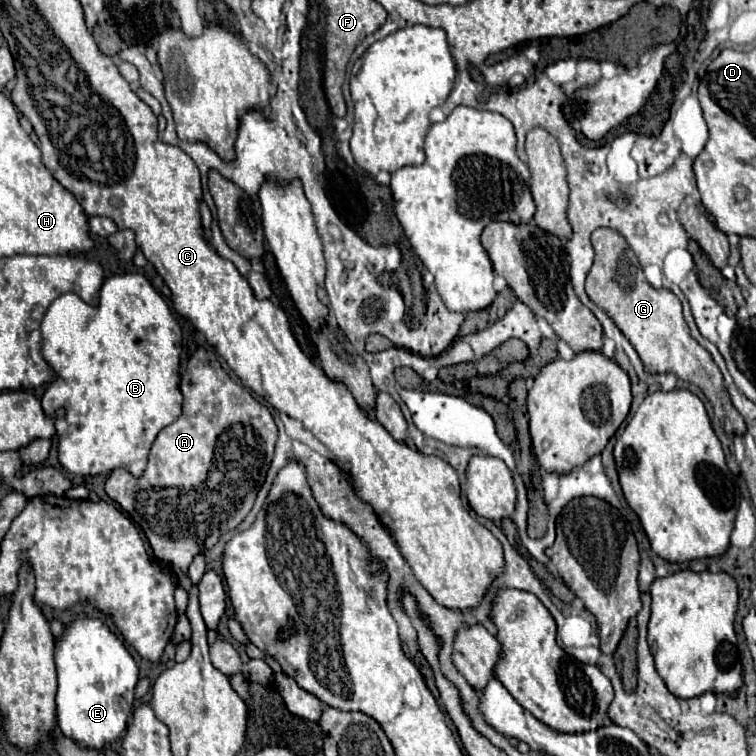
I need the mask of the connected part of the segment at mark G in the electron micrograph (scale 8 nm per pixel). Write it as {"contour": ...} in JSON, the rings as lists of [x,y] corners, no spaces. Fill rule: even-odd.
{"contour":[[[597,228],[591,234],[591,242],[595,248],[595,262],[587,276],[587,296],[607,312],[607,316],[619,326],[623,336],[637,350],[643,368],[647,374],[671,372],[677,378],[691,382],[701,388],[701,392],[711,402],[715,416],[721,420],[725,432],[745,434],[745,424],[741,416],[735,416],[729,398],[723,396],[723,376],[713,362],[711,354],[697,344],[691,336],[689,326],[685,322],[681,300],[671,290],[655,290],[643,276],[641,266],[635,262],[635,252],[631,252],[625,238],[611,228]],[[733,414],[733,418],[729,418]]]}

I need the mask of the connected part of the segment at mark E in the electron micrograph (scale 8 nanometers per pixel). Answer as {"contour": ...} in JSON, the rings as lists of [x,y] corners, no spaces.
{"contour":[[[77,616],[71,620],[55,642],[57,666],[57,726],[65,736],[85,748],[103,748],[115,742],[127,728],[127,718],[133,710],[133,690],[137,684],[137,664],[109,626],[99,618]]]}

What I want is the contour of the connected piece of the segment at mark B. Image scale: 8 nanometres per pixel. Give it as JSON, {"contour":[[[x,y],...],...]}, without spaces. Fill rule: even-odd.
{"contour":[[[143,274],[107,278],[101,284],[97,306],[83,302],[75,292],[65,292],[49,306],[41,322],[41,354],[57,374],[43,392],[41,406],[55,420],[59,464],[77,476],[99,476],[123,468],[139,478],[145,472],[155,436],[183,414],[183,394],[179,390],[181,328],[167,302]],[[59,408],[65,410],[63,418],[55,418]]]}

